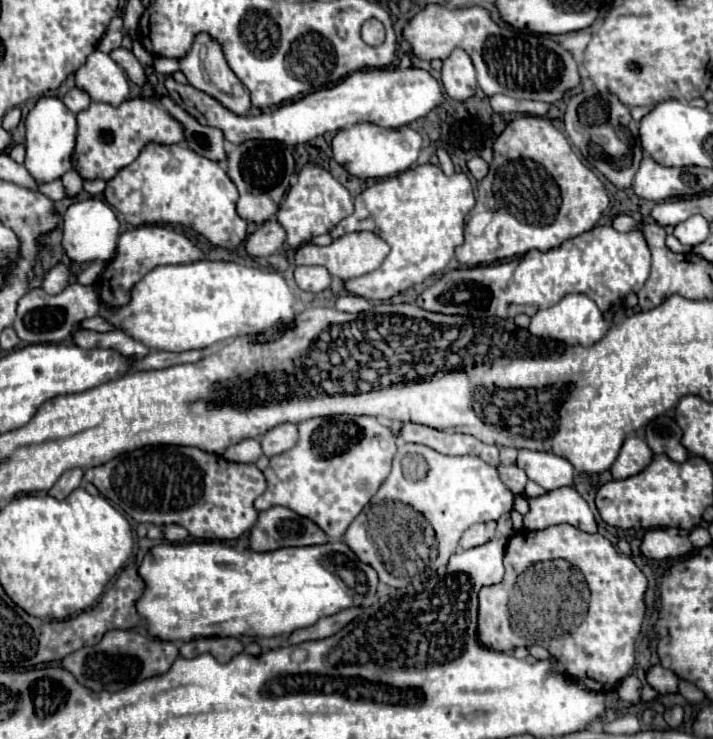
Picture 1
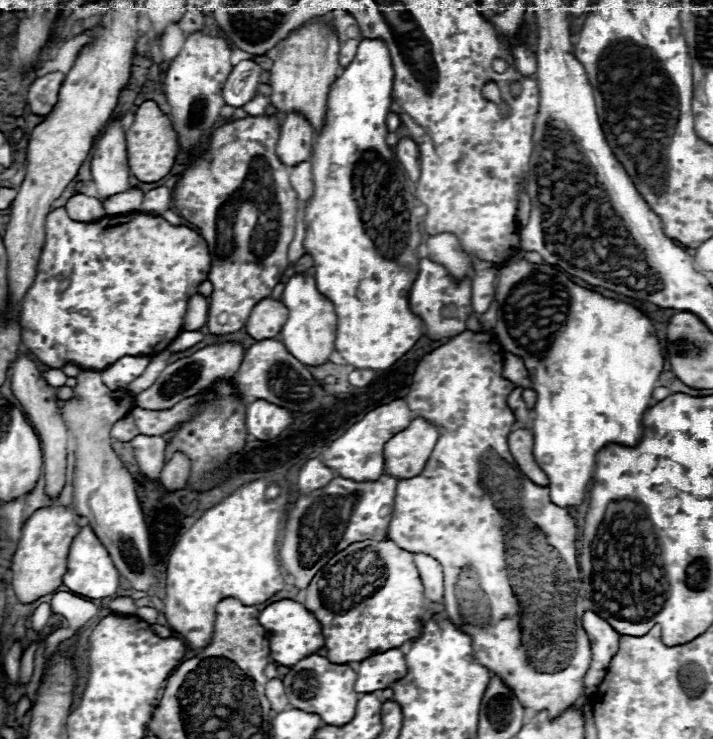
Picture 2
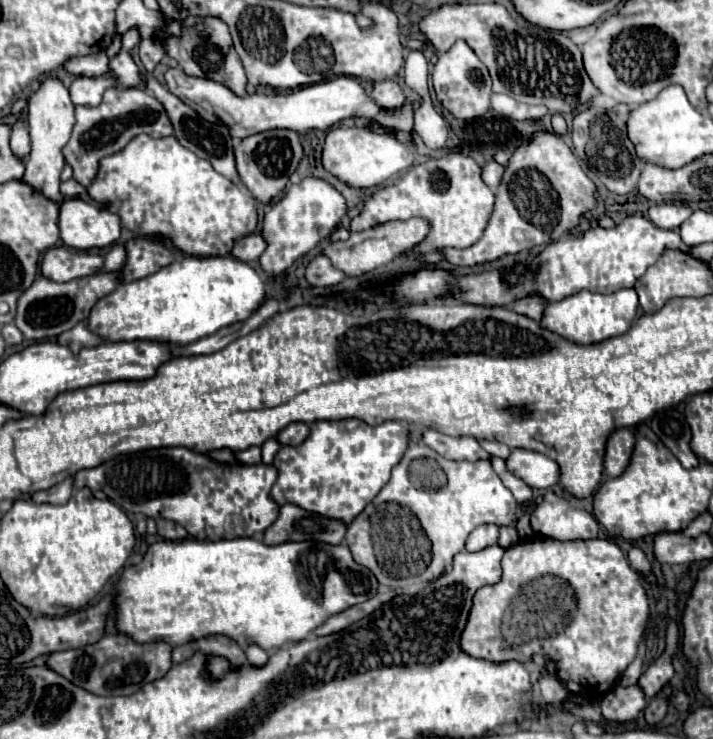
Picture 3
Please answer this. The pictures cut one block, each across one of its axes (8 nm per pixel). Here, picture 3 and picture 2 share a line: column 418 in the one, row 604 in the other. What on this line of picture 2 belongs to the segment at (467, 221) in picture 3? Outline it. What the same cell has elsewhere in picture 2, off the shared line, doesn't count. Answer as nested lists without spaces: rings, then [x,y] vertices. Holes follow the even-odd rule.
[[[256,480],[238,488],[232,496],[228,496],[218,506],[204,512],[204,516],[176,542],[172,548],[168,570],[166,570],[166,596],[164,596],[164,616],[168,626],[178,632],[186,646],[192,650],[206,648],[212,640],[214,632],[214,616],[216,604],[224,598],[236,598],[246,606],[256,606],[272,598],[284,586],[284,576],[278,564],[278,536],[284,524],[286,504],[288,504],[288,490],[282,486],[282,494],[272,500],[264,502],[264,490],[270,480]]]

